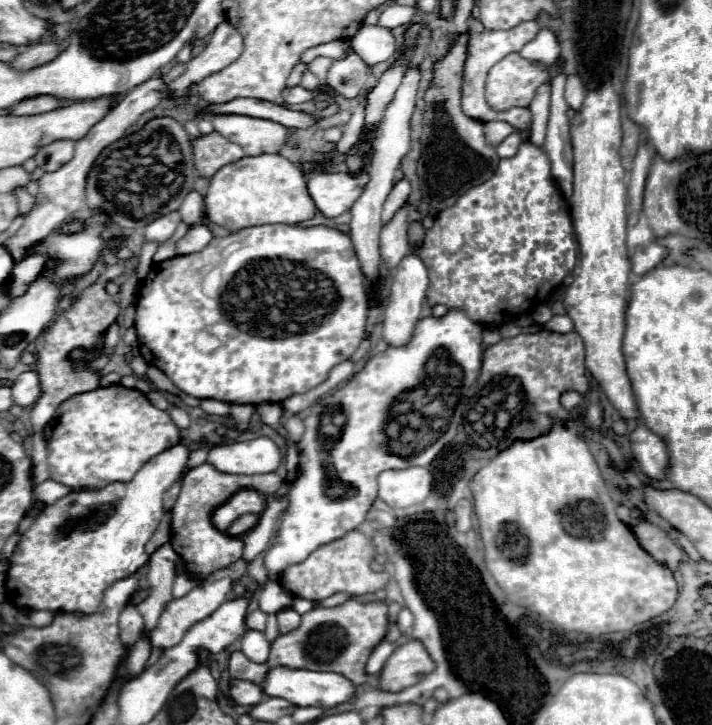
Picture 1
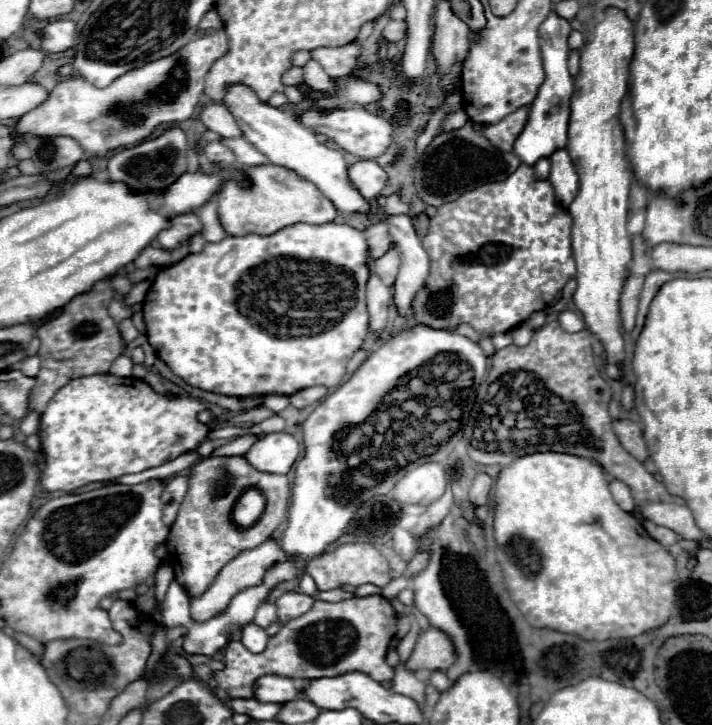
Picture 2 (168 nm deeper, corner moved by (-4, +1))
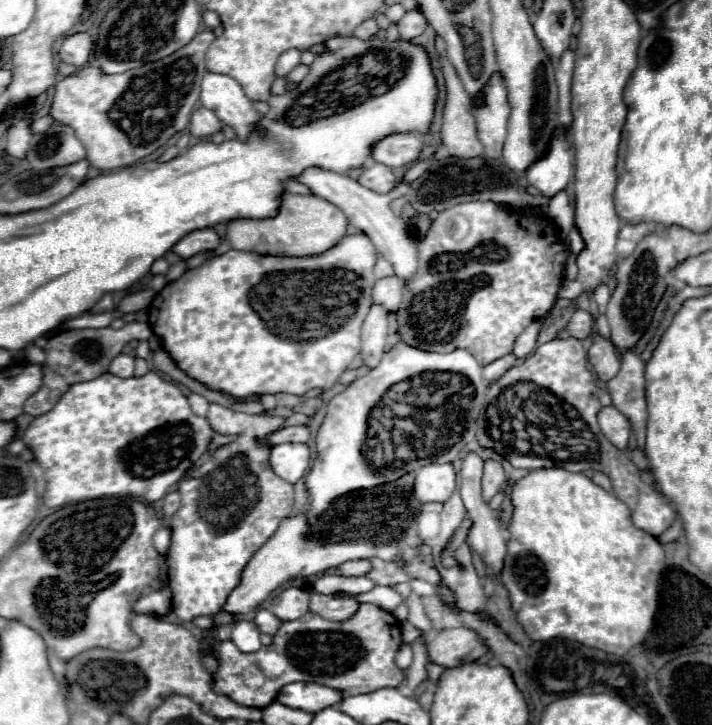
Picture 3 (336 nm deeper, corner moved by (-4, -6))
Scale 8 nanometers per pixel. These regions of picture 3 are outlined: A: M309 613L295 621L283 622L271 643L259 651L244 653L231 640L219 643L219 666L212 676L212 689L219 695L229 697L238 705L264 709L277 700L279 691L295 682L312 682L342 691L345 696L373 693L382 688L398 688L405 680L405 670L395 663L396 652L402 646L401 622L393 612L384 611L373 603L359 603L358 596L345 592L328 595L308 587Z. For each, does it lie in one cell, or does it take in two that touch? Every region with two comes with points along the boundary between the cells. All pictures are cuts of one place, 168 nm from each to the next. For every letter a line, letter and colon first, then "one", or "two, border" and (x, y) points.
A: two, border (362, 604), (350, 618), (339, 621), (323, 618), (315, 612), (309, 612)

